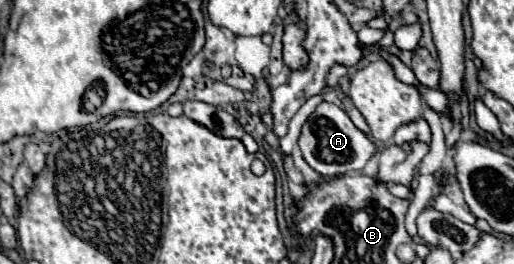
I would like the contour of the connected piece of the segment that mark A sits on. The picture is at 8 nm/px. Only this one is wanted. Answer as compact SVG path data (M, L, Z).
M327 101L317 105L317 109L311 113L307 123L303 125L301 137L299 137L299 147L303 151L303 159L323 177L361 169L367 163L367 159L373 155L373 151L379 149L377 143L373 143L365 133L361 133L351 123L351 119L347 117L347 113L343 109L339 109L337 105L327 103Z

